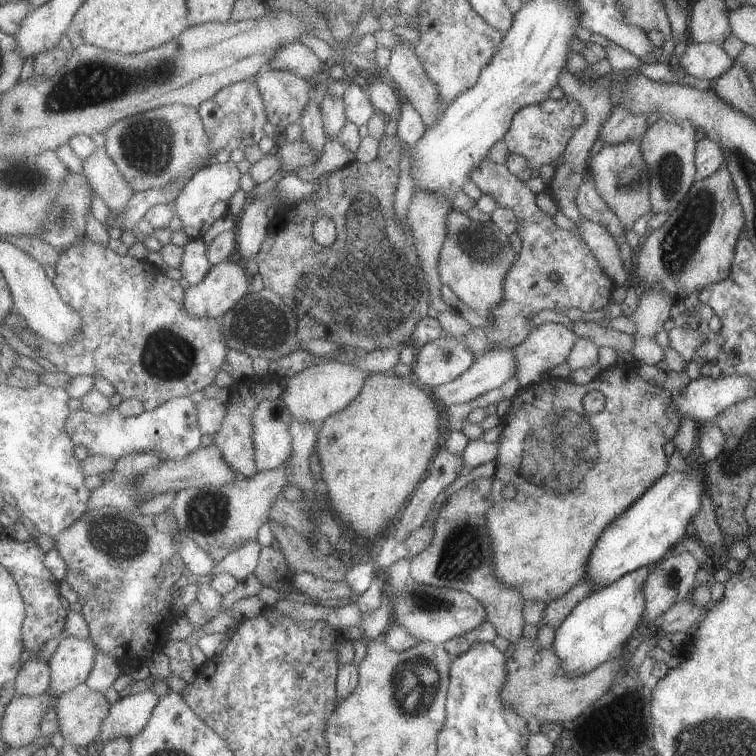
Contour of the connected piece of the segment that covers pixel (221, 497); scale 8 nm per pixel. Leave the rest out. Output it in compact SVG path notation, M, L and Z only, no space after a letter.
M283 466L272 471L259 472L251 478L239 475L232 483L223 486L187 487L177 492L170 508L185 534L189 535L207 554L210 554L216 563L220 563L229 553L241 549L249 541L257 541L261 527L271 519L272 504L281 495L289 496L293 490L293 484L290 482L290 471L286 466Z

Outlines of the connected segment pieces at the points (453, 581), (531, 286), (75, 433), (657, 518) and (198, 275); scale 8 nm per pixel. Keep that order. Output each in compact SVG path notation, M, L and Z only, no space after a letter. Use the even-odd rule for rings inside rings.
M492 477L474 479L465 487L451 493L444 500L437 520L434 535L423 550L410 558L409 578L416 583L446 589L455 589L470 594L480 601L486 612L485 620L491 623L496 634L514 643L521 638L524 621L521 617L523 599L513 589L503 586L492 573L490 540L482 517L491 499Z
M488 158L483 159L471 170L468 178L475 183L475 186L479 187L483 195L493 198L497 207L512 210L517 221L515 231L521 241L519 253L503 277L503 294L500 301L496 302L495 306L491 307L488 312L482 314L487 321L486 325L483 328L471 327L468 330L469 336L458 335L458 341L461 345L466 347L468 351L477 353L475 359L487 351L512 349L514 346L520 345L530 330L535 328L530 318L541 310L557 310L556 312L564 314L561 311L568 308L579 308L583 312L591 312L591 310L605 307L609 302L609 294L614 289L612 282L599 268L589 247L579 237L575 237L572 231L557 227L551 217L535 204L535 194L529 190L523 181L511 174L504 164L495 164Z
M179 397L162 404L158 409L128 417L118 407L111 407L102 415L84 408L72 411L67 417L66 429L73 442L83 445L89 455L101 455L118 463L129 455L152 451L167 459L180 459L201 448L203 431L198 425L197 404L189 397Z
M691 468L691 470L692 472L689 474L682 474L672 469L665 472L639 498L636 498L631 506L628 506L601 531L588 554L581 580L581 582L590 583L591 593L609 586L614 580L632 570L661 560L672 549L675 541L683 536L687 522L690 522L691 517L698 511L701 490L706 489L700 468Z
M191 239L184 246L180 269L191 285L198 285L210 273L212 264L207 249L208 244L203 239Z

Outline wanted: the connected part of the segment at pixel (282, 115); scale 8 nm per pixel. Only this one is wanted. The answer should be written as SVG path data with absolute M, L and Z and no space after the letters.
M271 68L261 70L255 82L264 98L268 119L277 131L301 122L303 109L314 94L313 82L294 72Z

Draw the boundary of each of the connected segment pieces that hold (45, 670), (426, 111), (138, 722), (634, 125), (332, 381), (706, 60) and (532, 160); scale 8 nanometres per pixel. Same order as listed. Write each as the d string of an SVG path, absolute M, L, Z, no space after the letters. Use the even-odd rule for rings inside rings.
M26 657L16 678L16 696L39 696L48 692L52 679L50 666L45 661Z
M400 39L390 50L386 72L397 84L403 100L410 102L419 114L425 129L434 125L445 109L438 104L436 88L405 39Z
M151 689L140 692L136 695L129 695L112 704L110 713L102 724L102 734L89 746L89 750L97 744L104 746L115 739L126 736L133 740L153 716L155 707L160 698Z
M620 106L611 107L609 116L599 127L597 138L602 146L627 141L639 142L648 127L646 116L629 114Z
M348 357L331 360L320 365L303 369L299 374L286 378L286 385L280 398L293 416L303 422L314 424L317 430L324 427L325 421L334 414L345 410L362 390L369 372L349 363Z
M692 43L678 58L684 72L697 80L713 80L731 66L733 59L715 43Z
M565 95L556 100L547 98L515 111L503 141L509 154L522 156L530 168L538 169L542 164L555 162L564 153L574 130L583 123L584 112L578 102Z

